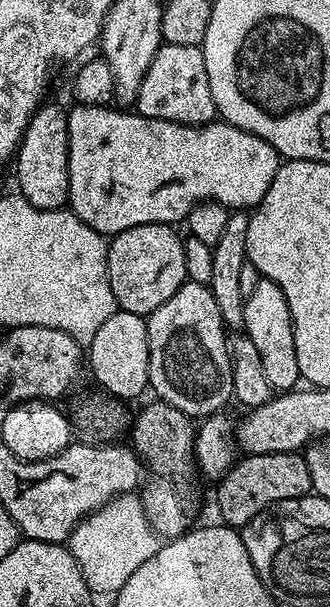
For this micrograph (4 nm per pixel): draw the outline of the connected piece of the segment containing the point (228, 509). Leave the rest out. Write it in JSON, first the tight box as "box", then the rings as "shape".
{"box":[216,453,313,528],"shape":[[[300,453],[292,454],[245,454],[241,459],[234,461],[233,467],[228,470],[225,477],[216,483],[217,506],[221,509],[220,521],[226,526],[244,528],[253,518],[266,513],[270,508],[283,500],[292,498],[304,498],[313,489],[311,484],[311,472],[307,470],[307,464]]]}

